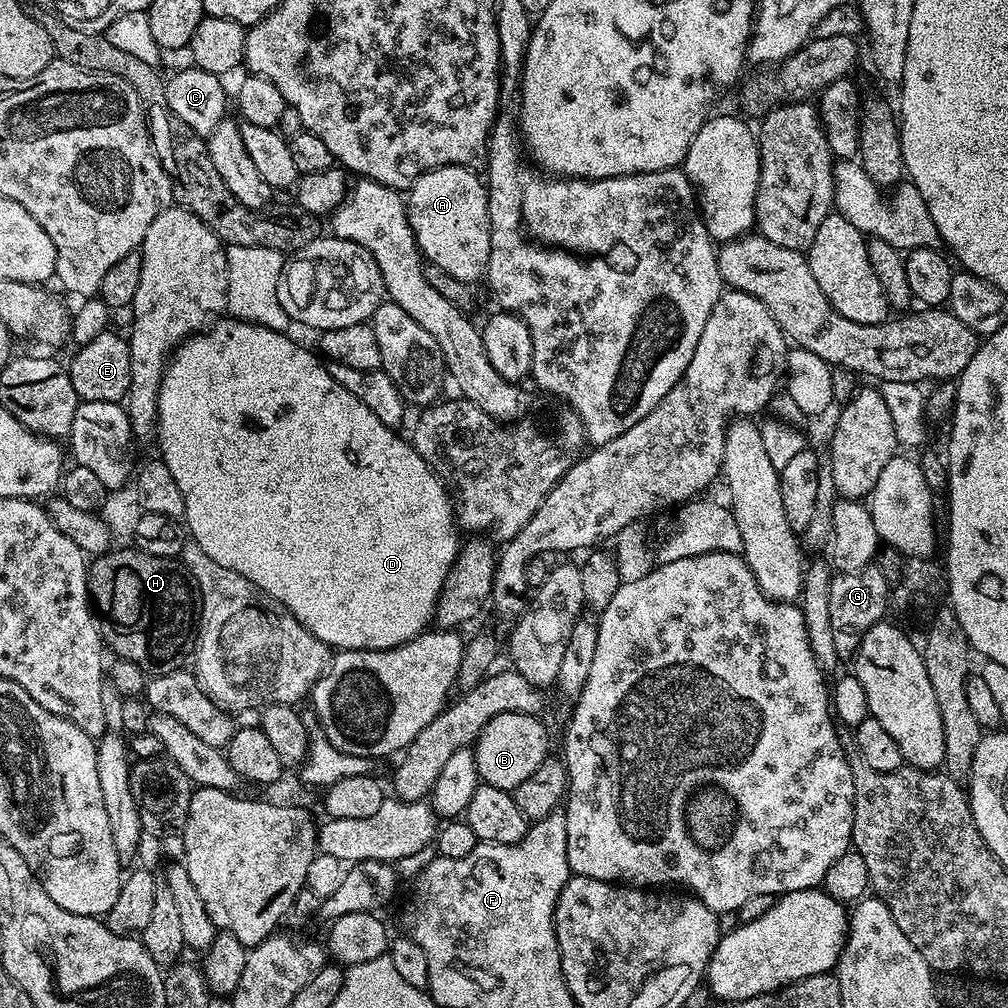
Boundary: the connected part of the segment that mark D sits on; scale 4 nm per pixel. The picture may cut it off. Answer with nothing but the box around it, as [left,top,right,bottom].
[154,318,461,652]

